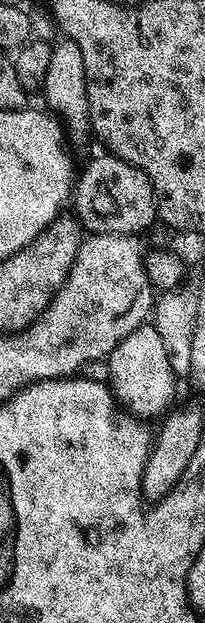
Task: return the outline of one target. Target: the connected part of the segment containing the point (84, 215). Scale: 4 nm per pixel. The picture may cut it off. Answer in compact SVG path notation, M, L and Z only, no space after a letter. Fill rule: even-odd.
M101 153L85 168L80 168L75 179L75 190L71 195L76 218L89 233L102 235L132 235L145 231L157 219L157 196L147 177L135 165L117 158L116 155Z

